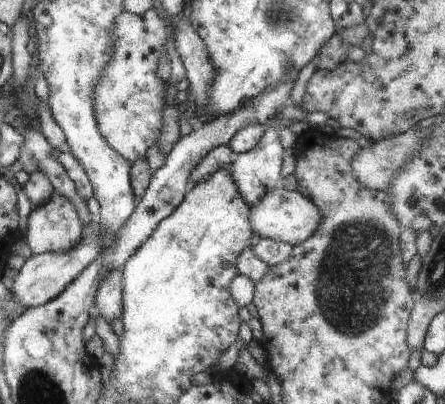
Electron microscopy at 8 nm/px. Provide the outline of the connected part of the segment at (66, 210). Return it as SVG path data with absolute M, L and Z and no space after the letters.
M52 195L44 205L34 208L28 233L32 255L66 253L82 242L84 223L69 198Z

